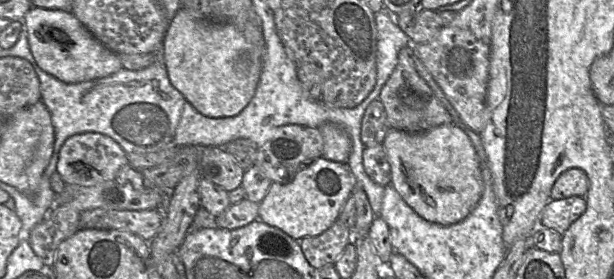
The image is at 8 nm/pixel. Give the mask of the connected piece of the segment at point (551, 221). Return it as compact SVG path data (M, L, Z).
M580 196L549 201L541 213L540 225L563 235L586 208L586 199Z

